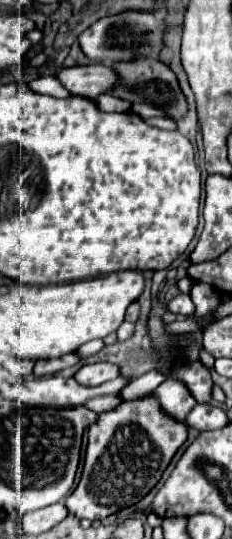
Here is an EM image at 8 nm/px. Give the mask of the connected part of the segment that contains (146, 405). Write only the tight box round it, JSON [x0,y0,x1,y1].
[64,395,188,521]

